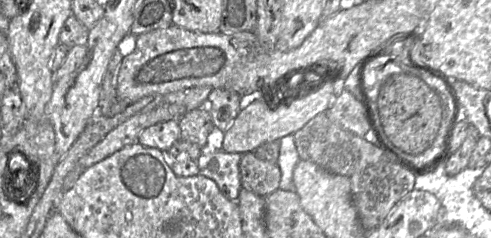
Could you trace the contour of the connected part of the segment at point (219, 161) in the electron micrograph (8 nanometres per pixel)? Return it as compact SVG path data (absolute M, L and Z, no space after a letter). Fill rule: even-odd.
M224 151L202 153L196 161L199 175L213 180L224 196L231 201L237 201L241 189L239 167L241 157L241 154Z

